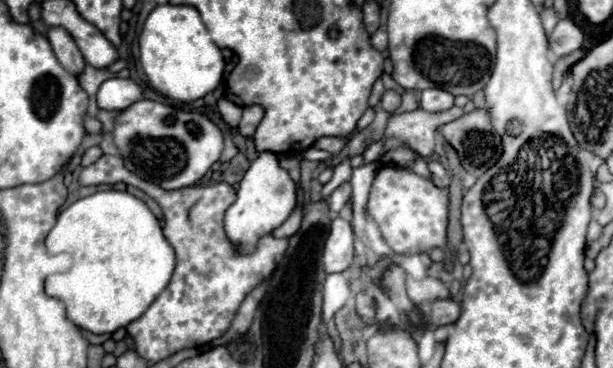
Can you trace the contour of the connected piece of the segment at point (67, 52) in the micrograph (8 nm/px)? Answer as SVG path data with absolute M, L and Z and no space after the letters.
M56 27L56 29L50 29L48 31L48 41L52 43L52 49L54 49L60 65L68 73L72 73L74 77L78 77L84 71L86 61L84 61L80 49L76 47L76 43L72 41L72 37L64 29Z

